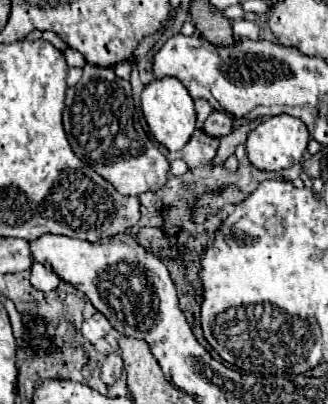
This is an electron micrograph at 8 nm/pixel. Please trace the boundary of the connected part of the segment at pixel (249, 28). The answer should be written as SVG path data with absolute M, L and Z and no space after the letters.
M235 20L232 27L236 38L257 40L259 32L261 32L261 28L257 26L257 22L253 22L253 20Z

